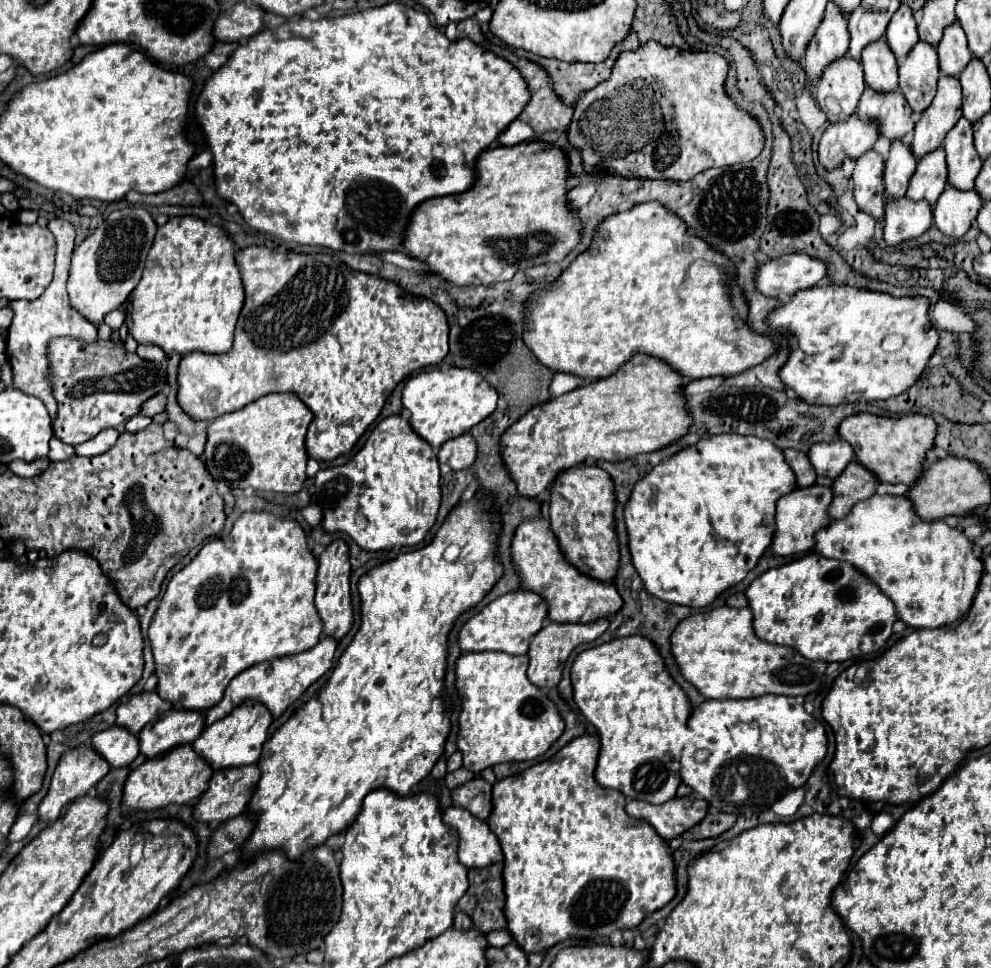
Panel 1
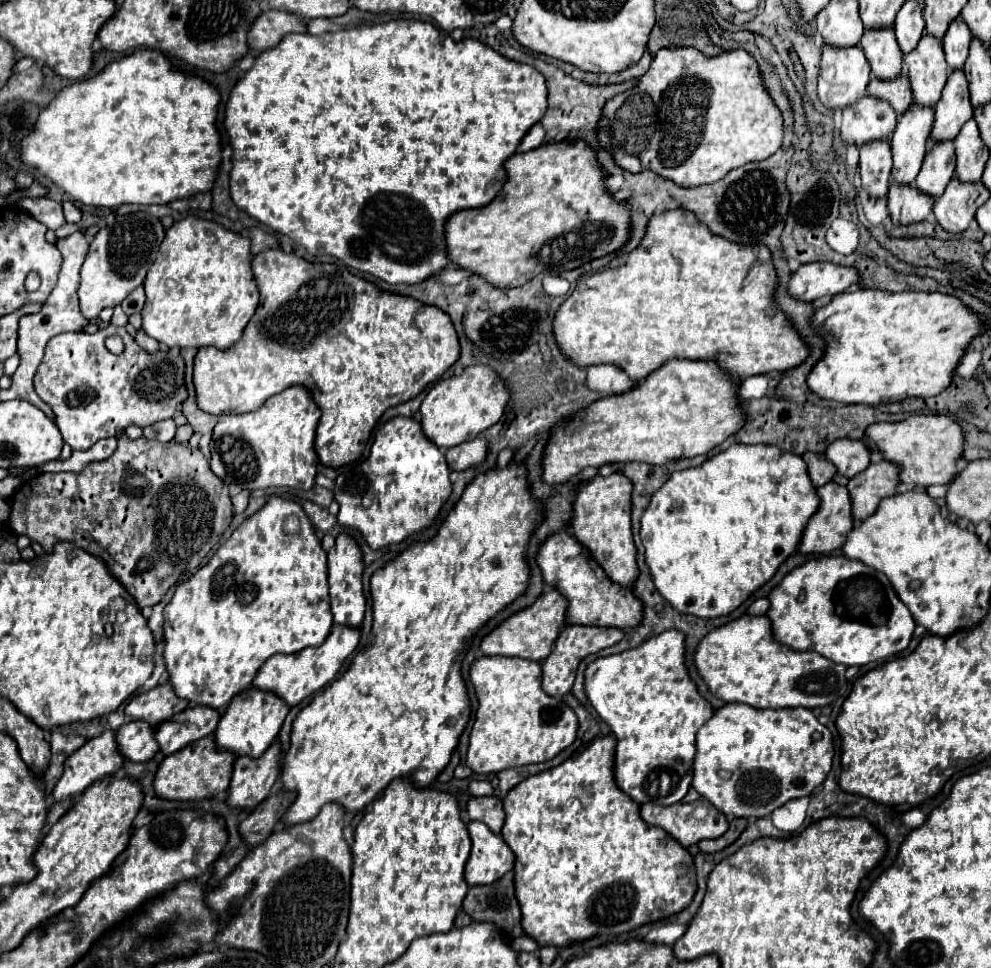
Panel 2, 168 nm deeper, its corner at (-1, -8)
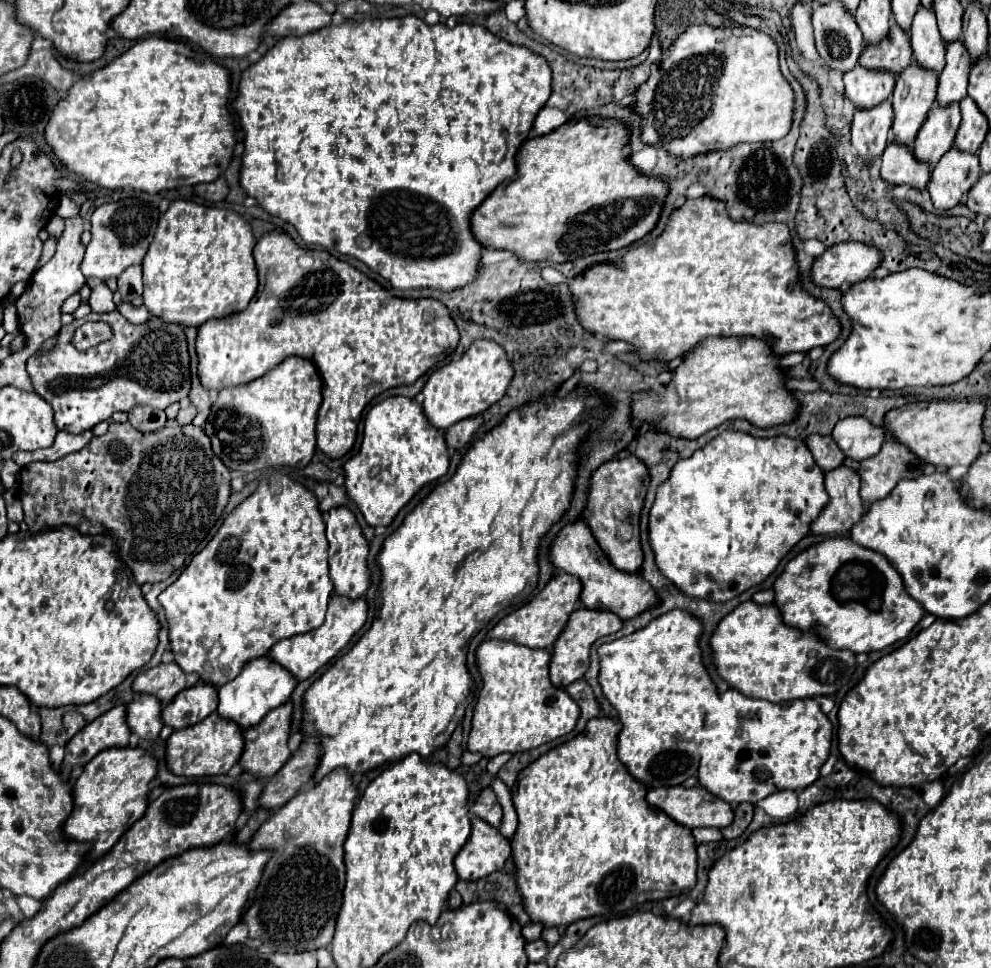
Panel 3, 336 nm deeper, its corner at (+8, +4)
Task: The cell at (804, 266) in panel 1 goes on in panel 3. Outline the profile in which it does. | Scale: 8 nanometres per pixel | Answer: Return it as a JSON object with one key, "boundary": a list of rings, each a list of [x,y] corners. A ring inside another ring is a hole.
{"boundary":[[[842,242],[828,248],[822,256],[816,258],[812,266],[812,282],[826,288],[846,290],[848,286],[870,278],[872,272],[880,266],[880,262],[882,262],[882,254],[880,250],[876,250],[876,246],[864,246],[862,242]]]}

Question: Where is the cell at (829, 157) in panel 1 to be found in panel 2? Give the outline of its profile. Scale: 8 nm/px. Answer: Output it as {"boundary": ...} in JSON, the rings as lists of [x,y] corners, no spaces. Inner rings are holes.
{"boundary":[[[865,96],[857,104],[843,110],[841,142],[845,146],[863,146],[875,140],[885,140],[897,126],[897,114],[887,102]]]}

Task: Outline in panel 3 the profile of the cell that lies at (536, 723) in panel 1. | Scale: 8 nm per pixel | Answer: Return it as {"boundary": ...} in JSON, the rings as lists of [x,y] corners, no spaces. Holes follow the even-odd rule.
{"boundary":[[[486,640],[476,650],[476,660],[480,674],[484,678],[484,688],[480,692],[478,704],[474,708],[472,718],[472,732],[468,738],[468,750],[480,752],[486,758],[494,758],[502,752],[526,752],[532,748],[538,748],[540,744],[546,744],[554,738],[560,738],[574,730],[580,708],[570,698],[570,694],[562,688],[556,688],[548,678],[548,666],[552,660],[552,652],[544,648],[526,648],[522,644],[514,644],[508,640]]]}

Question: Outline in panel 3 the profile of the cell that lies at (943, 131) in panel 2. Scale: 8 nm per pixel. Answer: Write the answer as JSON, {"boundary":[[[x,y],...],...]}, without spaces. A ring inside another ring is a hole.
{"boundary":[[[956,40],[946,46],[946,66],[938,78],[938,104],[946,106],[950,102],[960,102],[966,96],[968,74],[972,60],[968,58],[966,46]]]}

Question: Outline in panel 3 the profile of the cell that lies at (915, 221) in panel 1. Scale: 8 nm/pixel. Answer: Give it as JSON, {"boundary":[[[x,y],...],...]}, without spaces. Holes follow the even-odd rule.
{"boundary":[[[890,142],[882,154],[880,174],[888,184],[910,184],[912,188],[924,190],[930,182],[930,170],[928,162],[916,162],[916,158],[912,158],[910,146],[896,146],[896,142]]]}

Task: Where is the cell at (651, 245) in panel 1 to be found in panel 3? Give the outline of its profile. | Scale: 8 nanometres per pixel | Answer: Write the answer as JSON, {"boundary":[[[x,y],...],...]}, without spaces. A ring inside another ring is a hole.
{"boundary":[[[704,196],[704,198],[696,198],[696,200],[688,200],[682,208],[678,208],[666,230],[662,232],[662,236],[658,236],[656,240],[652,242],[646,242],[646,244],[640,244],[638,248],[632,248],[628,250],[628,254],[624,256],[624,264],[622,268],[616,266],[616,264],[598,264],[598,266],[592,266],[590,270],[586,270],[584,274],[580,274],[578,278],[572,280],[572,292],[576,296],[576,314],[580,318],[580,324],[596,334],[598,338],[610,338],[610,340],[624,340],[628,344],[636,344],[638,346],[638,354],[642,358],[658,358],[658,360],[664,360],[664,362],[672,362],[672,360],[680,360],[684,358],[700,340],[704,338],[712,337],[732,337],[732,336],[756,336],[756,338],[766,338],[774,350],[784,356],[784,354],[792,354],[792,352],[806,352],[810,348],[816,348],[816,346],[828,346],[830,342],[834,342],[840,332],[842,332],[842,324],[840,320],[832,314],[830,306],[808,294],[802,284],[800,284],[800,276],[798,276],[798,258],[796,258],[796,252],[792,248],[792,234],[790,234],[790,228],[786,224],[778,224],[778,222],[768,222],[768,224],[750,224],[750,222],[734,222],[730,218],[730,214],[726,212],[726,206],[724,202],[716,200],[716,198],[710,198],[710,196]]]}

